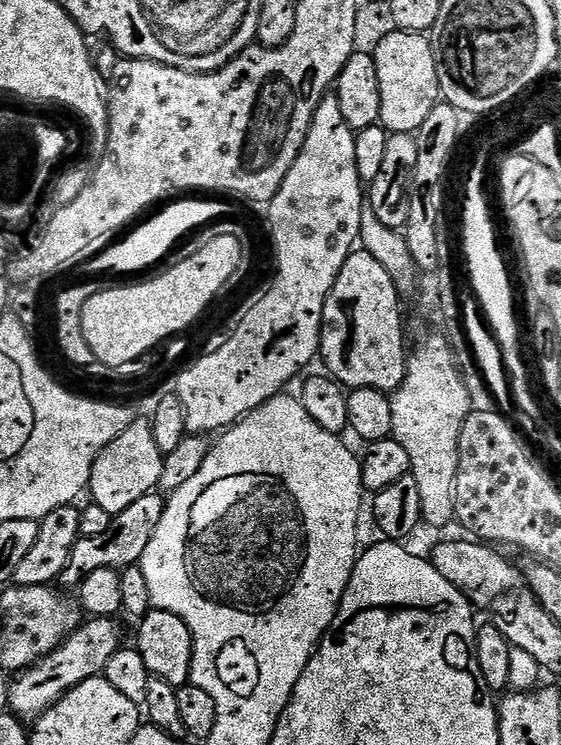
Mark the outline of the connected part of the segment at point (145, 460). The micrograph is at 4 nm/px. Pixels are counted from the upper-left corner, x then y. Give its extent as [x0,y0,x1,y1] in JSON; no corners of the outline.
[86,418,165,516]

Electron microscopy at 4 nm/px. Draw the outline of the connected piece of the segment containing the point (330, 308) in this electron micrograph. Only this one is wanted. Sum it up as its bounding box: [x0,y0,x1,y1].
[320,250,409,394]

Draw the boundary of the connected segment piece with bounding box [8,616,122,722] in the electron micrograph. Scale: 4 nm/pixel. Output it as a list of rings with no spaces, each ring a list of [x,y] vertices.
[[[98,616],[88,618],[80,627],[46,658],[27,668],[11,681],[8,690],[8,707],[21,721],[32,722],[50,706],[54,706],[70,689],[101,675],[104,667],[122,646],[120,628],[115,619]]]

